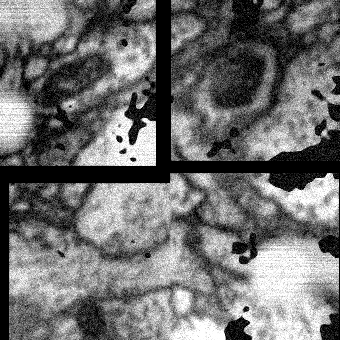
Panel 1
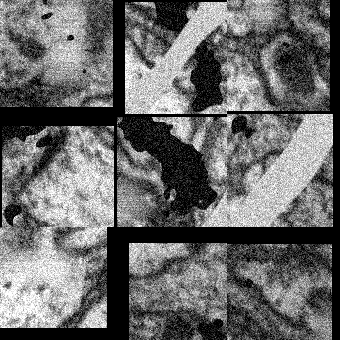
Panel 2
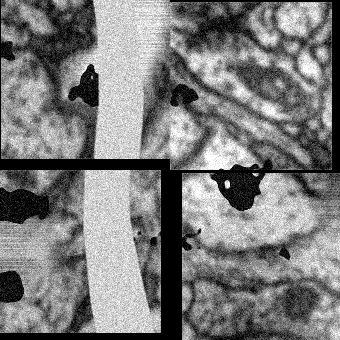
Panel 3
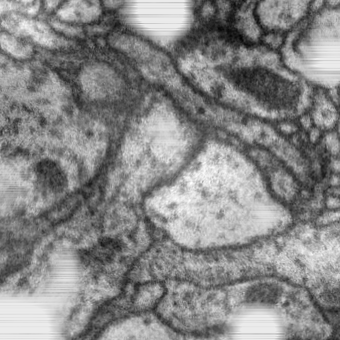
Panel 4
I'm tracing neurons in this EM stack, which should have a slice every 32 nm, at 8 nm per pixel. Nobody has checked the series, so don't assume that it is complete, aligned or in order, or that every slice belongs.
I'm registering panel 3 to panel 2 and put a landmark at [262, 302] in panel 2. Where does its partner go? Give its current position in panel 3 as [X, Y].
[182, 71]

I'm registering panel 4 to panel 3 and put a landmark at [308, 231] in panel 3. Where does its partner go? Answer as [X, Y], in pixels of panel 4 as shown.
[266, 233]

